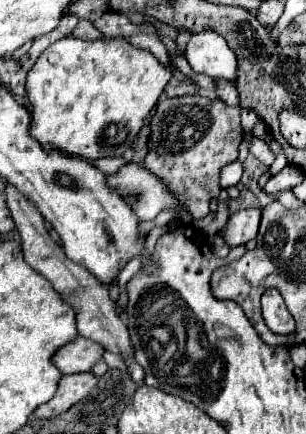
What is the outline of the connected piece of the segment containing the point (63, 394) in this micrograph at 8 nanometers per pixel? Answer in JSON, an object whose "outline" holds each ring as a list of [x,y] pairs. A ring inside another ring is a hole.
{"outline":[[[91,372],[61,376],[57,394],[49,402],[39,406],[35,410],[35,416],[37,418],[53,418],[57,414],[67,412],[73,404],[77,404],[83,396],[87,396],[95,384],[97,384],[97,376],[93,376]]]}

